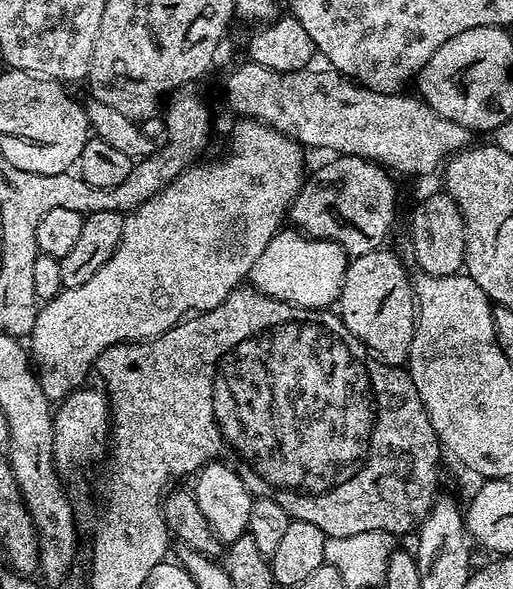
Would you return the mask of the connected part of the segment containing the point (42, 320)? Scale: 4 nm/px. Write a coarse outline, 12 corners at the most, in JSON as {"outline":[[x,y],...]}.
{"outline":[[240,118],[232,153],[124,216],[94,278],[39,305],[48,400],[245,283],[306,179]]}

